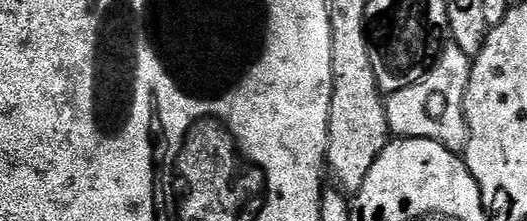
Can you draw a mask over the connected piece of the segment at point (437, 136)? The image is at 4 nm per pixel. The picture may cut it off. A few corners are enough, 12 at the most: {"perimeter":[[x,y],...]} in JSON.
{"perimeter":[[448,43],[386,97],[396,137],[467,146],[472,57]]}

